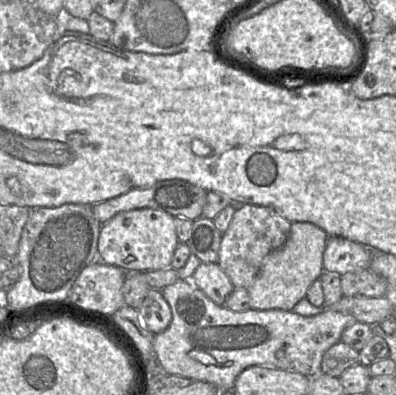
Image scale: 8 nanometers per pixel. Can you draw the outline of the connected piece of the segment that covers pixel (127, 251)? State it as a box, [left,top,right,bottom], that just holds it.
[98,208,178,271]

